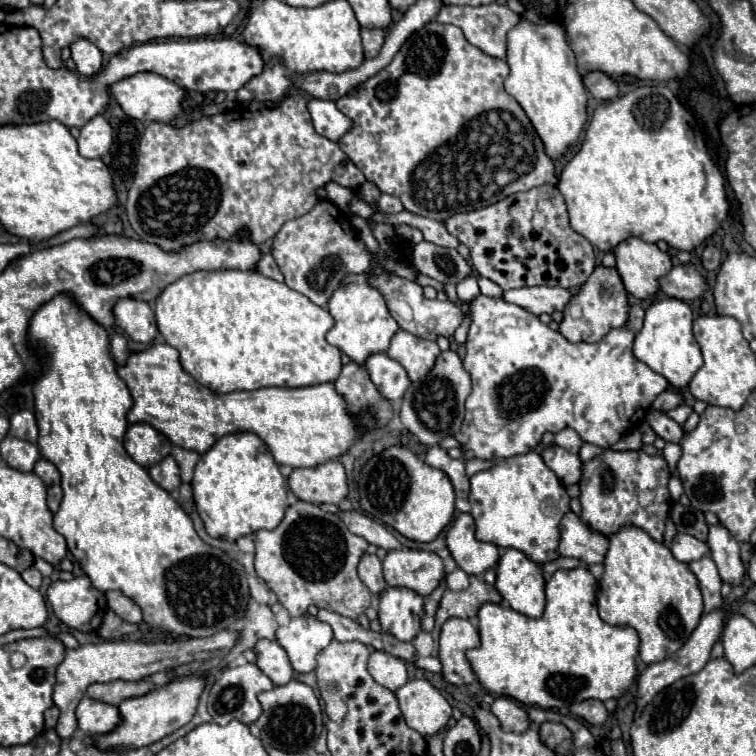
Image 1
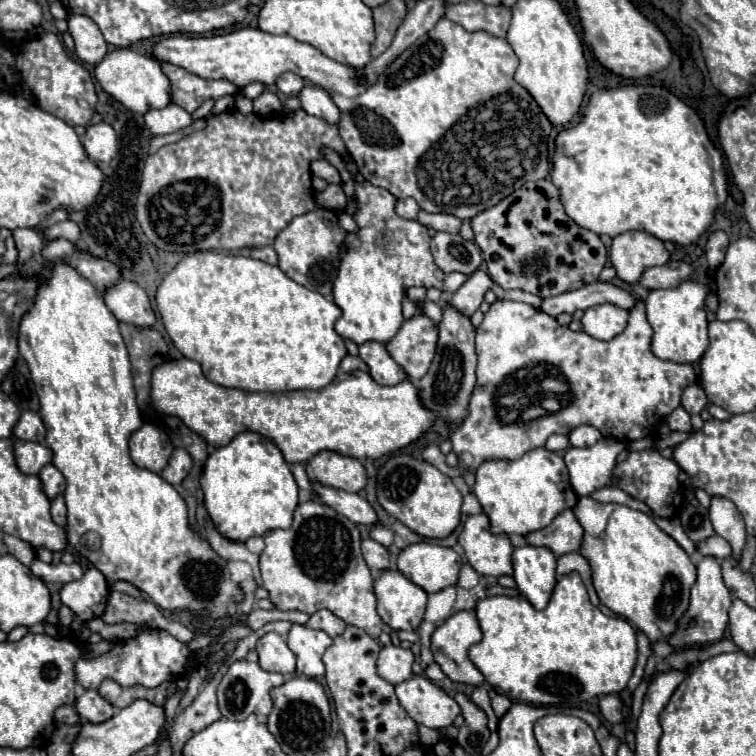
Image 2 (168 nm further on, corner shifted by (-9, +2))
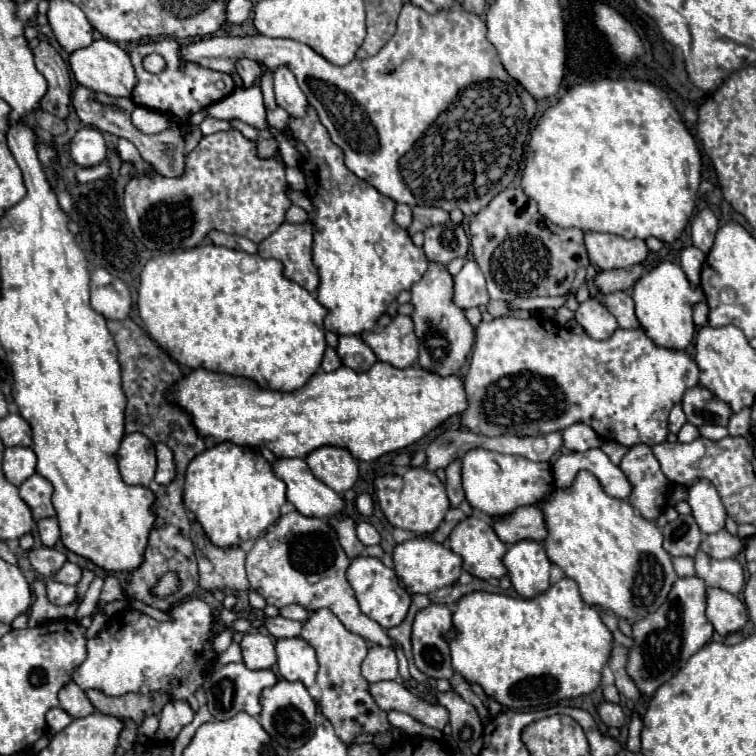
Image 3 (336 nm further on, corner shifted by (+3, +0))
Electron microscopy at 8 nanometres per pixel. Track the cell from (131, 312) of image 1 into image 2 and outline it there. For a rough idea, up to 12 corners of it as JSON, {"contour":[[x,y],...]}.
{"contour":[[122,278],[104,292],[104,304],[118,322],[152,328],[148,294]]}

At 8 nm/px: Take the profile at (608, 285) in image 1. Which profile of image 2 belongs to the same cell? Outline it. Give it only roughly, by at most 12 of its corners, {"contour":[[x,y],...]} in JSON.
{"contour":[[614,304],[584,310],[582,328],[596,340],[612,340],[628,320]]}

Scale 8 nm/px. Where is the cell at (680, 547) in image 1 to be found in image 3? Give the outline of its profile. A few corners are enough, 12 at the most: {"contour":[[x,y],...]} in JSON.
{"contour":[[726,528],[708,534],[700,550],[716,560],[736,558],[744,540]]}

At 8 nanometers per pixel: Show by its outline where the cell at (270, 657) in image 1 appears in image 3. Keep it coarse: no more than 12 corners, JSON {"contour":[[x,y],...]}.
{"contour":[[264,632],[244,634],[242,656],[252,670],[272,668],[274,642]]}

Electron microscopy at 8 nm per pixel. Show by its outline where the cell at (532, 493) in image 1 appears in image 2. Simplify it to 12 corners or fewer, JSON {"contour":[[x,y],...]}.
{"contour":[[546,448],[476,470],[492,534],[526,536],[578,502]]}

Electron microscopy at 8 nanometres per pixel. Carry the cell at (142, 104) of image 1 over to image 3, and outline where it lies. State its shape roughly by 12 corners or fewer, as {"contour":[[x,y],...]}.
{"contour":[[94,40],[68,58],[76,82],[94,92],[130,96],[130,56]]}

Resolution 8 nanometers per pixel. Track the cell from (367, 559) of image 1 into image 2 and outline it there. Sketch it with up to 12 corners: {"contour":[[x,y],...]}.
{"contour":[[372,538],[362,540],[370,570],[388,570],[390,554]]}

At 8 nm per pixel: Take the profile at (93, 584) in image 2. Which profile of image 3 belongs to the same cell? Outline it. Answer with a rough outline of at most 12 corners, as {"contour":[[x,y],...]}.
{"contour":[[46,582],[52,604],[66,606],[76,600],[76,586]]}

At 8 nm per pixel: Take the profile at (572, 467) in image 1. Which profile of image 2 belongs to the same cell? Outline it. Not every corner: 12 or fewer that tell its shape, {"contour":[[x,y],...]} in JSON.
{"contour":[[602,438],[570,446],[564,462],[576,494],[608,486],[626,446]]}

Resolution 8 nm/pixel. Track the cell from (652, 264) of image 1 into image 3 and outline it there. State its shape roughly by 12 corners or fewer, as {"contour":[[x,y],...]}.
{"contour":[[584,232],[590,264],[630,268],[648,256],[640,238]]}

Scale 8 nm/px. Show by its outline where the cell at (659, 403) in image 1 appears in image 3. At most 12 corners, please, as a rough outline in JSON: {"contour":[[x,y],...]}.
{"contour":[[708,388],[684,394],[688,422],[728,426],[734,414]]}

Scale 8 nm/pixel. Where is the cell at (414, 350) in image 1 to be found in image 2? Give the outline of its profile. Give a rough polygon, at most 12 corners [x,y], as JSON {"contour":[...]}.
{"contour":[[424,314],[402,324],[386,344],[410,380],[436,354],[438,328]]}

